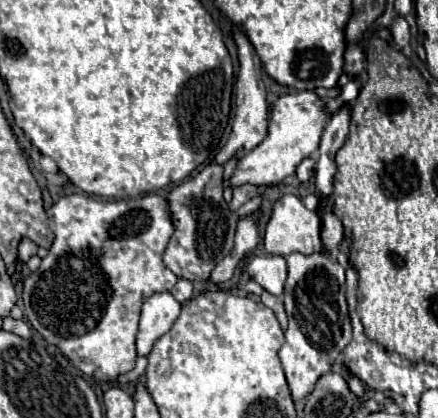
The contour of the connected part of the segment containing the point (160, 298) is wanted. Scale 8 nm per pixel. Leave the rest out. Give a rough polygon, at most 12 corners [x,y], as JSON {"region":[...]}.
{"region":[[168,291],[146,299],[136,335],[138,355],[172,329],[180,303]]}

